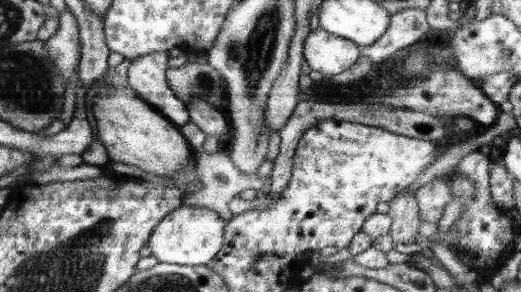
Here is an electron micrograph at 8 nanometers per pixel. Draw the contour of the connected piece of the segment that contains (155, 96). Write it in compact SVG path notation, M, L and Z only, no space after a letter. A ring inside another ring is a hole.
M155 53L133 59L128 71L130 89L136 97L149 102L171 122L184 127L192 117L188 105L178 100L168 86L166 71L170 54Z

